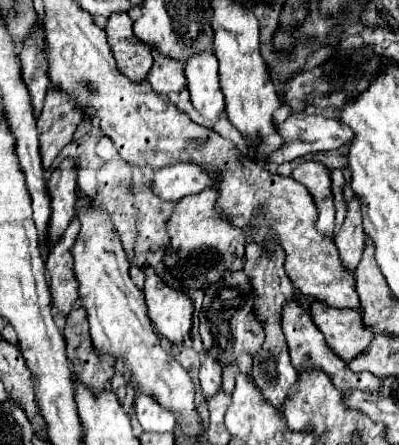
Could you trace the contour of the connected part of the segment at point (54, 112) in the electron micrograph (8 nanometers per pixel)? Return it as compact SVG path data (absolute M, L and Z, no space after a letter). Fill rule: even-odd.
M53 87L45 95L45 105L41 115L37 117L37 133L39 133L39 151L43 169L49 169L59 155L59 151L71 143L77 123L83 119L81 111L65 99L65 95L57 95Z

